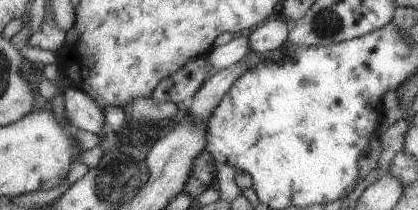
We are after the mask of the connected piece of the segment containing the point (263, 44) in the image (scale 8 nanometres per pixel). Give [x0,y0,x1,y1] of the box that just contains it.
[247,19,289,56]

